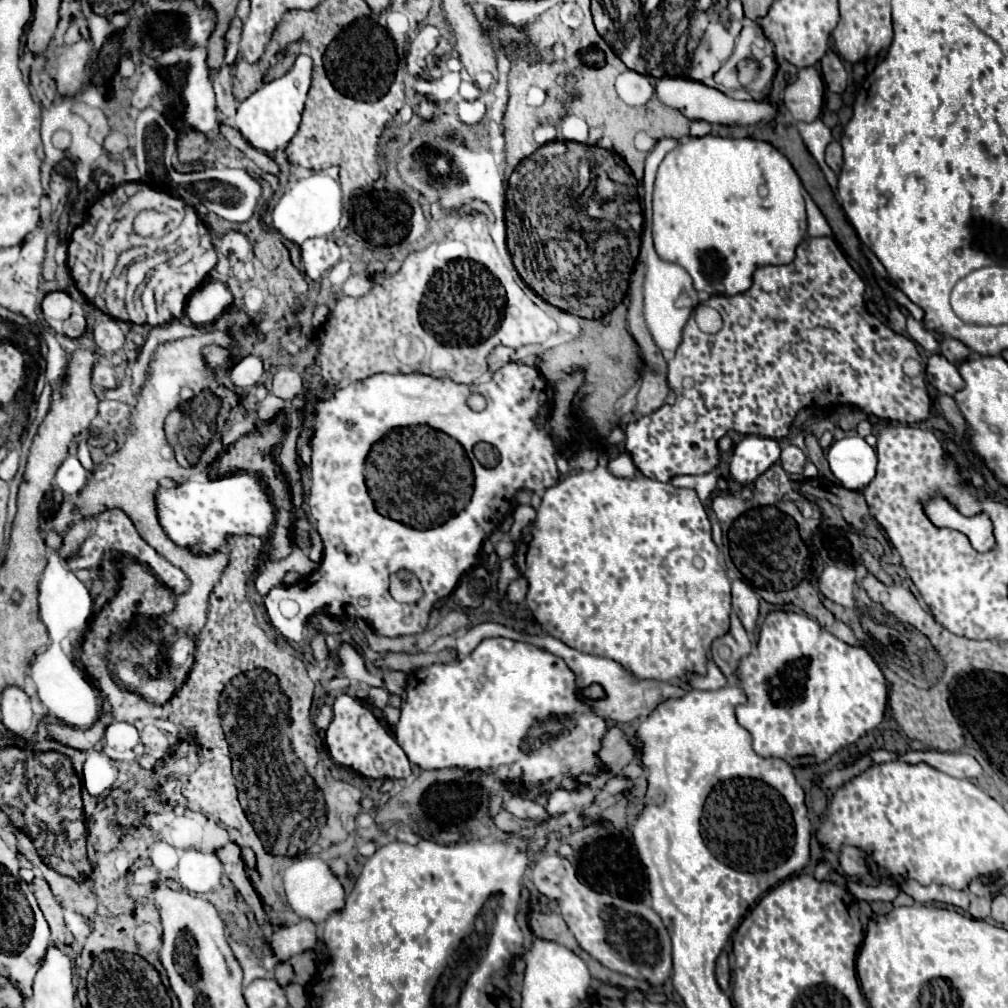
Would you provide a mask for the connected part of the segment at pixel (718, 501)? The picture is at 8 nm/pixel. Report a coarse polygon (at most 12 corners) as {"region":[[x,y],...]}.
{"region":[[717,496],[713,510],[721,520],[723,538],[735,518],[749,510],[749,502],[735,496]]}

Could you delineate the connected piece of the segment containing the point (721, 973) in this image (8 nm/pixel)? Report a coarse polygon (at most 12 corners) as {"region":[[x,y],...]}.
{"region":[[729,954],[717,960],[717,980],[723,990],[729,988]]}

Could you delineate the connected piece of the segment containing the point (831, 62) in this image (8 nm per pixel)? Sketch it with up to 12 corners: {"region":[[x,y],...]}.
{"region":[[833,50],[821,60],[829,92],[841,94],[847,72]]}

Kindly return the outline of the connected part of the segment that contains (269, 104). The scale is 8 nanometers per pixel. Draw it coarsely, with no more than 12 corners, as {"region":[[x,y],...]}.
{"region":[[312,59],[239,104],[235,126],[273,154],[295,136]]}

